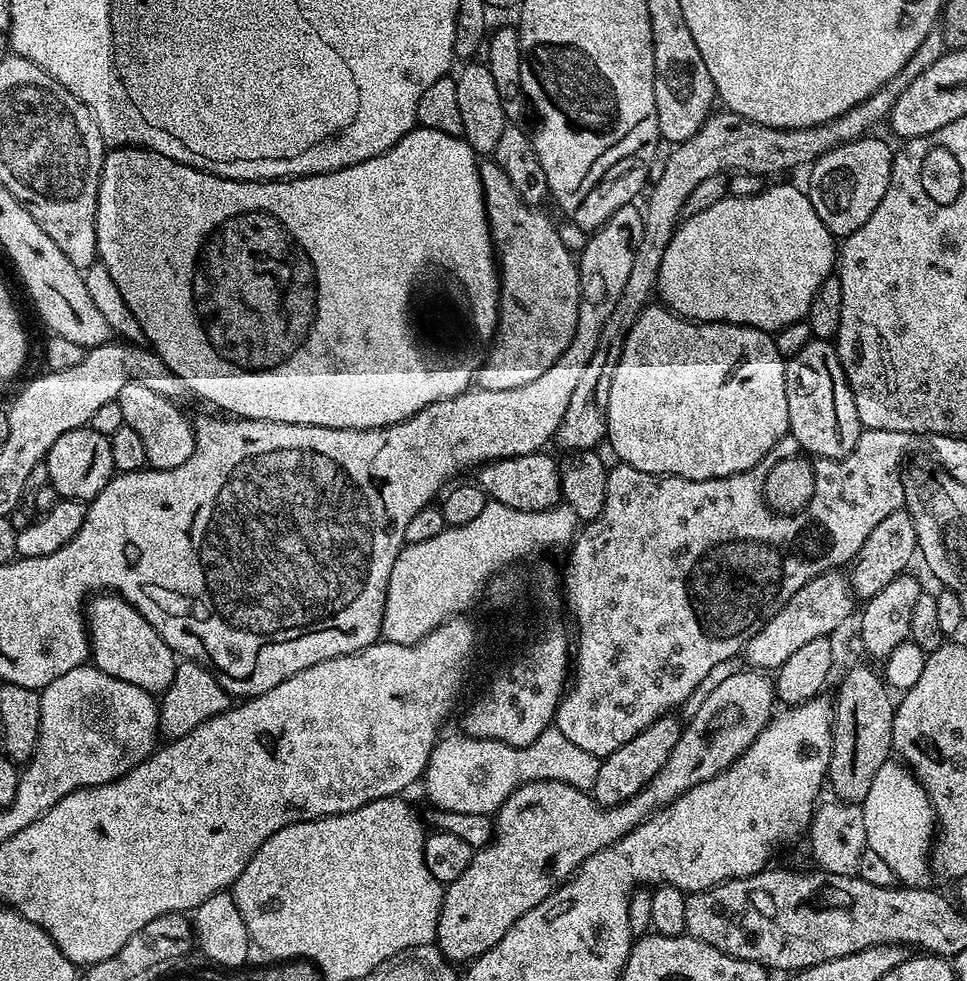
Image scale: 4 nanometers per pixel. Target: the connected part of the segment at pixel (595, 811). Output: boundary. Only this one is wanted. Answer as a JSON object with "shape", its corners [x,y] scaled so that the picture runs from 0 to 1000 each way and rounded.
{"shape":[[[762,683],[731,708],[730,716],[726,716],[726,720],[722,720],[720,727],[710,735],[711,738],[704,741],[701,756],[697,765],[693,765],[685,785],[680,785],[669,801],[647,818],[622,822],[607,806],[579,796],[549,796],[532,805],[512,829],[509,857],[501,864],[491,865],[486,883],[482,883],[482,887],[459,906],[449,959],[455,971],[468,981],[487,981],[493,975],[503,972],[503,968],[519,960],[519,952],[523,952],[523,948],[527,948],[527,944],[532,944],[532,940],[536,940],[544,928],[550,928],[573,906],[584,901],[599,887],[602,879],[610,875],[610,871],[641,856],[669,832],[697,818],[709,805],[722,801],[722,797],[730,797],[756,781],[794,739],[800,729],[798,718],[804,717],[799,690],[782,683],[772,684]]]}

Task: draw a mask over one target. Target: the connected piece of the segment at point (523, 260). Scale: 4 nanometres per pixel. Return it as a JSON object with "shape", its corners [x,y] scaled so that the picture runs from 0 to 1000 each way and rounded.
{"shape":[[[512,162],[495,164],[496,185],[501,209],[505,219],[505,233],[509,235],[509,251],[515,266],[517,279],[517,326],[513,330],[513,340],[504,356],[505,364],[501,372],[491,380],[491,390],[498,398],[533,398],[560,385],[589,353],[594,336],[598,332],[598,312],[600,311],[600,275],[597,262],[577,243],[573,224],[553,208],[545,208],[532,194],[532,186],[523,181],[523,173],[513,167]]]}

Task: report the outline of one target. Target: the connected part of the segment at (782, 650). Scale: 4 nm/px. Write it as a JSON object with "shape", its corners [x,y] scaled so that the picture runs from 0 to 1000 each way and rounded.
{"shape":[[[872,582],[851,583],[849,587],[842,588],[809,618],[809,622],[805,622],[805,626],[800,626],[800,630],[793,632],[784,646],[775,650],[771,657],[771,669],[774,665],[774,673],[778,676],[775,678],[782,683],[807,681],[809,675],[813,675],[813,671],[828,659],[834,659],[834,654],[841,650],[859,649],[860,644],[867,643],[880,628],[882,631],[881,615],[881,596]]]}

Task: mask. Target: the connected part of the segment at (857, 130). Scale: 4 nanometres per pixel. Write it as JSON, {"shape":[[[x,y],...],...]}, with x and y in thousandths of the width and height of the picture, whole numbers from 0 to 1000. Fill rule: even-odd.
{"shape":[[[969,27],[953,39],[953,47],[941,55],[941,63],[920,84],[916,84],[900,100],[887,104],[870,118],[858,120],[852,126],[839,126],[836,130],[797,130],[791,126],[780,124],[776,120],[765,118],[752,112],[737,113],[731,124],[724,129],[718,141],[709,141],[709,145],[698,148],[689,161],[689,169],[680,185],[672,188],[669,197],[670,209],[665,209],[666,229],[664,239],[656,249],[656,271],[651,271],[651,283],[647,283],[647,293],[643,295],[643,304],[635,308],[635,316],[627,332],[623,332],[623,341],[618,345],[618,357],[606,369],[606,377],[589,402],[589,411],[585,413],[585,422],[577,434],[573,449],[583,459],[590,461],[615,458],[616,452],[624,450],[629,442],[629,415],[631,414],[631,389],[635,389],[635,377],[639,377],[639,365],[643,365],[643,357],[647,353],[649,337],[660,328],[667,314],[675,309],[679,297],[678,284],[685,271],[685,259],[689,259],[689,251],[693,251],[693,243],[699,238],[707,220],[709,202],[727,183],[735,179],[756,176],[758,173],[776,175],[780,179],[793,181],[801,175],[815,175],[826,167],[839,169],[846,161],[850,161],[858,153],[884,143],[895,142],[898,135],[909,122],[917,123],[922,110],[929,104],[933,94],[953,75],[953,71],[962,71],[970,59],[981,52],[978,39],[974,39],[974,31]]]}

